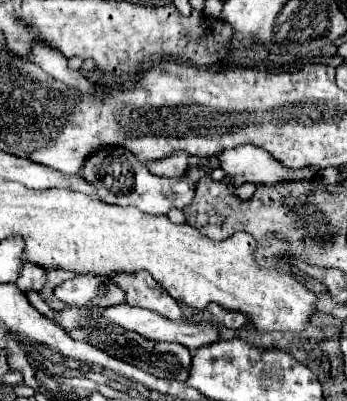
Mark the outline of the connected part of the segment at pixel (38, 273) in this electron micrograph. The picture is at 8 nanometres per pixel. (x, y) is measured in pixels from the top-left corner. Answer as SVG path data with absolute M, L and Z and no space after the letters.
M24 263L24 269L20 271L20 277L18 277L18 287L20 291L26 291L26 289L36 289L40 291L46 283L46 271L44 267L38 267L36 263Z

